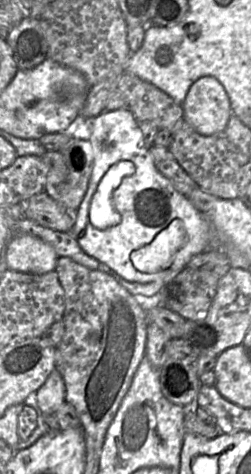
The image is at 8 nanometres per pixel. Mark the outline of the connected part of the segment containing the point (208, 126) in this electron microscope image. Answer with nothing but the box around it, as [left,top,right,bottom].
[182,76,233,136]

